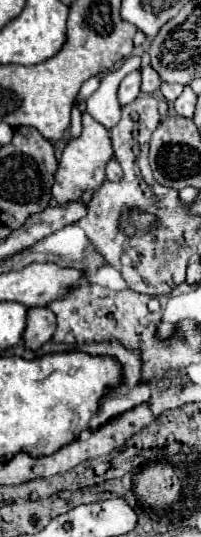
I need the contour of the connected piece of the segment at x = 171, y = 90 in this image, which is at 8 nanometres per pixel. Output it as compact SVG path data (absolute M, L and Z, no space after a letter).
M165 82L161 84L161 92L163 92L163 96L165 96L167 102L175 102L179 98L181 90L183 90L181 84L165 84Z

